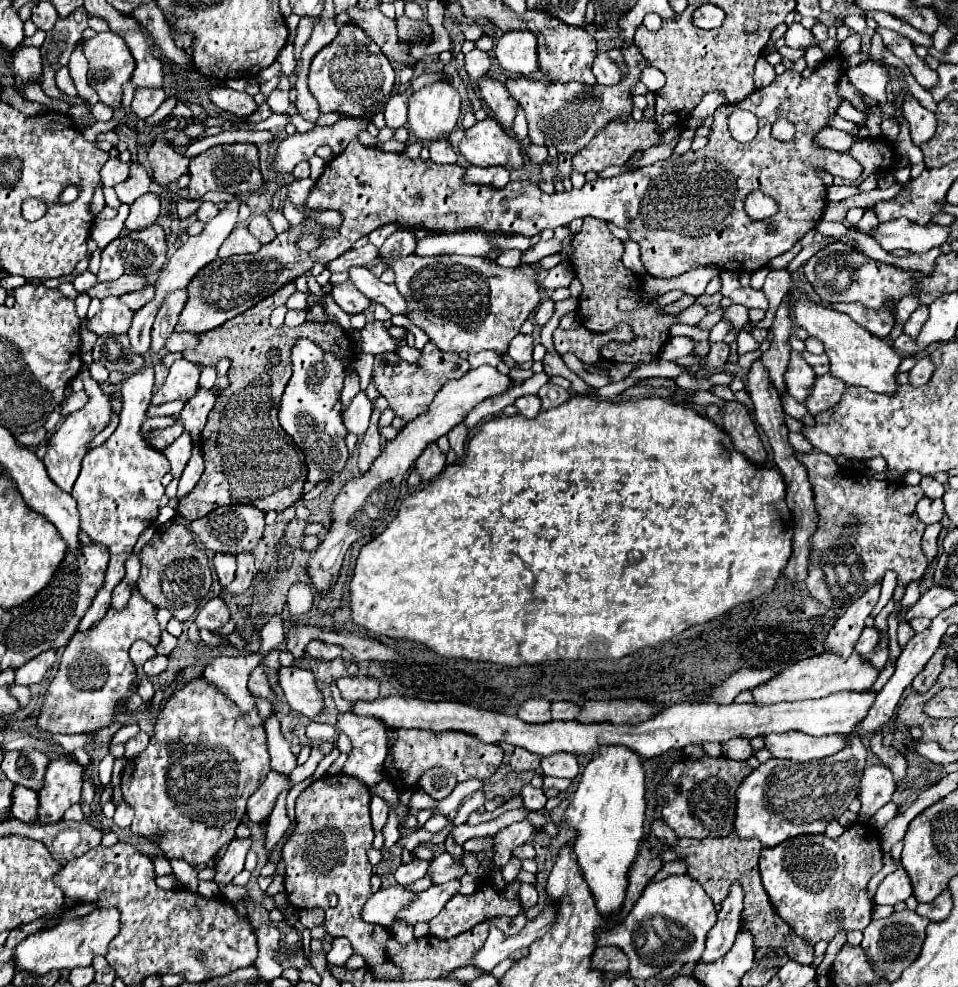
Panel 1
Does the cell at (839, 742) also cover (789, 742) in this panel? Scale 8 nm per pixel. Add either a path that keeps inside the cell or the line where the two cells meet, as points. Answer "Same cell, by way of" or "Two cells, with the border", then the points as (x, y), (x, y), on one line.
Same cell, by way of (814, 748)

